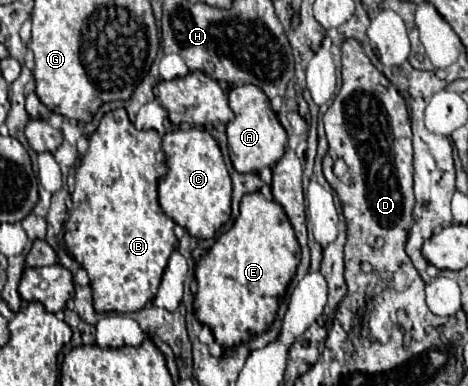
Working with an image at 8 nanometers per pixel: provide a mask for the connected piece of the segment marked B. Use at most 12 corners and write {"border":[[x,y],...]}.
{"border":[[103,114],[63,226],[99,314],[141,310],[177,248],[161,136]]}

